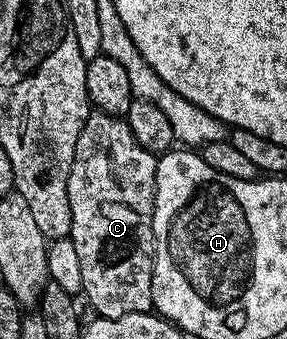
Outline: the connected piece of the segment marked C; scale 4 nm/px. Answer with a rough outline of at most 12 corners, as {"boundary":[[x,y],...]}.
{"boundary":[[94,110],[67,181],[84,298],[153,308],[158,156]]}

